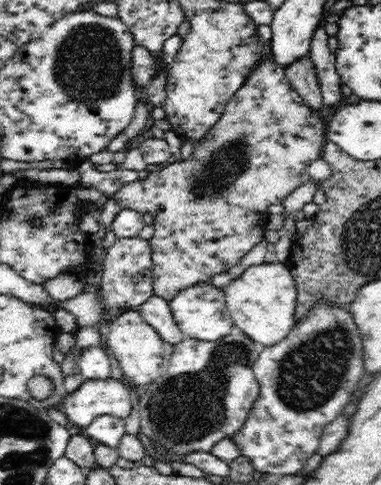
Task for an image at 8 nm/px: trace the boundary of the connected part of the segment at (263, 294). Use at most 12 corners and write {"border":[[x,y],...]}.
{"border":[[271,258],[225,286],[234,330],[263,347],[296,323],[297,286]]}

